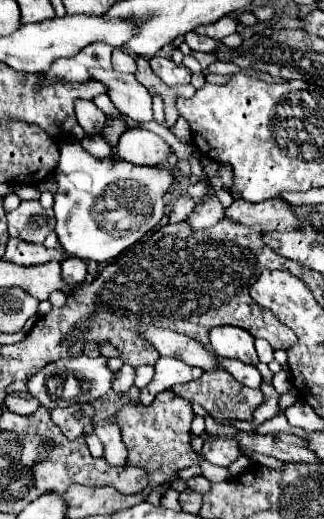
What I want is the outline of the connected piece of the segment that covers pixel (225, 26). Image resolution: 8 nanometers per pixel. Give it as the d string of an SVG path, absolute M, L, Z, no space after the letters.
M225 16L213 24L207 24L207 26L197 26L193 32L197 32L199 36L209 36L209 38L225 38L229 34L235 34L237 32L237 20L233 16Z

